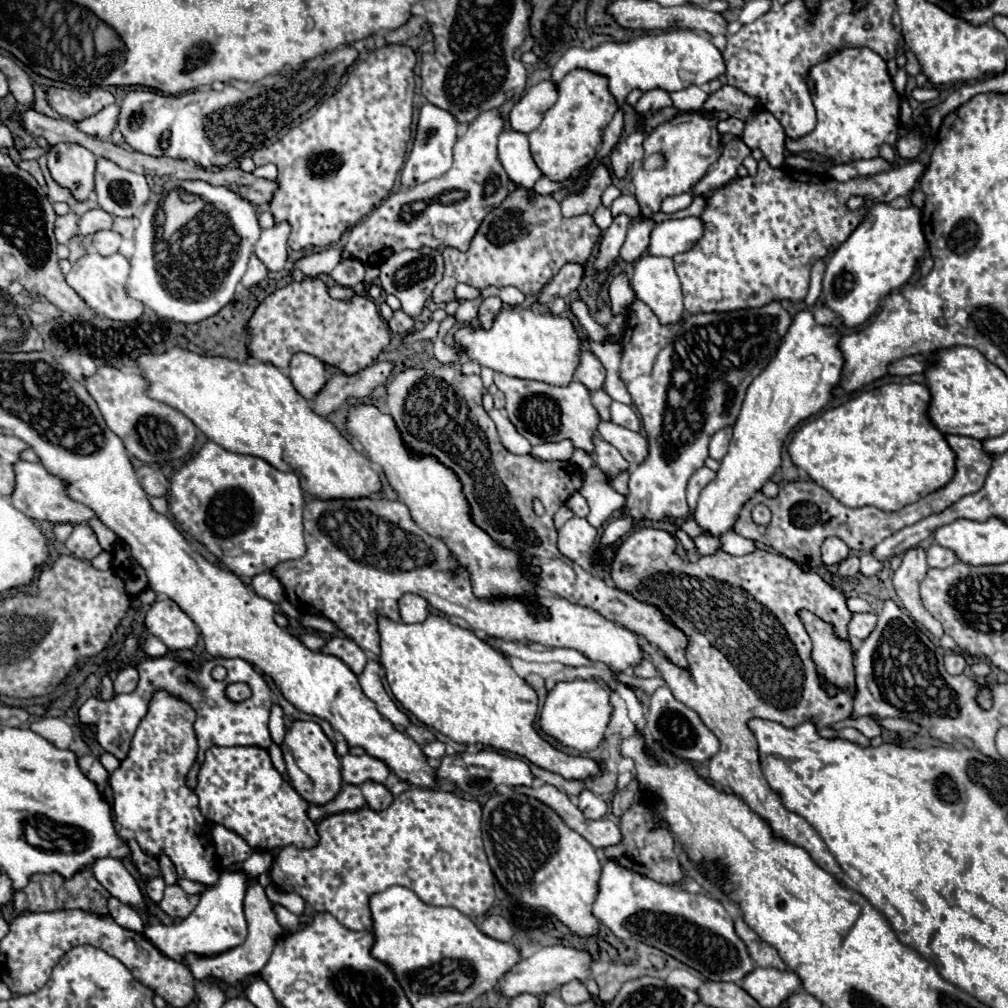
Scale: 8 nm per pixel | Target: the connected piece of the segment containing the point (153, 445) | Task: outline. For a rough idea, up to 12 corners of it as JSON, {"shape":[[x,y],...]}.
{"shape":[[84,377],[106,425],[144,463],[184,459],[194,423],[144,377]]}

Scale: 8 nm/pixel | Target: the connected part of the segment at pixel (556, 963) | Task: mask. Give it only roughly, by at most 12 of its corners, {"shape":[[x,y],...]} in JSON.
{"shape":[[544,947],[504,975],[500,991],[546,995],[592,977],[588,951]]}

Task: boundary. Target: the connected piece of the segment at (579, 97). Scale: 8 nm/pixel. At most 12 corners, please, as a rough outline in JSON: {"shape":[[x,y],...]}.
{"shape":[[570,71],[528,133],[550,181],[596,157],[618,111],[608,79]]}

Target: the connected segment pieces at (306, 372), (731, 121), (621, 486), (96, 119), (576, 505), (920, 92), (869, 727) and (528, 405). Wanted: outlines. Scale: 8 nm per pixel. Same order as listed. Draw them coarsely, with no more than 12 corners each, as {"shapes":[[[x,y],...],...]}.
{"shapes":[[[296,353],[288,367],[294,389],[312,399],[328,373],[308,353]],[[730,117],[719,120],[717,129],[721,135],[740,137],[744,122]],[[628,471],[608,483],[622,495],[628,495]],[[108,105],[78,123],[78,129],[108,139],[120,107]],[[572,493],[570,499],[566,501],[568,507],[574,515],[578,511],[584,517],[586,503],[578,501],[582,499],[580,493]],[[916,87],[911,95],[919,102],[939,97],[934,87]],[[870,715],[830,725],[836,731],[854,727],[866,737],[880,735],[880,725]],[[496,373],[508,419],[532,445],[592,453],[590,391]]]}

